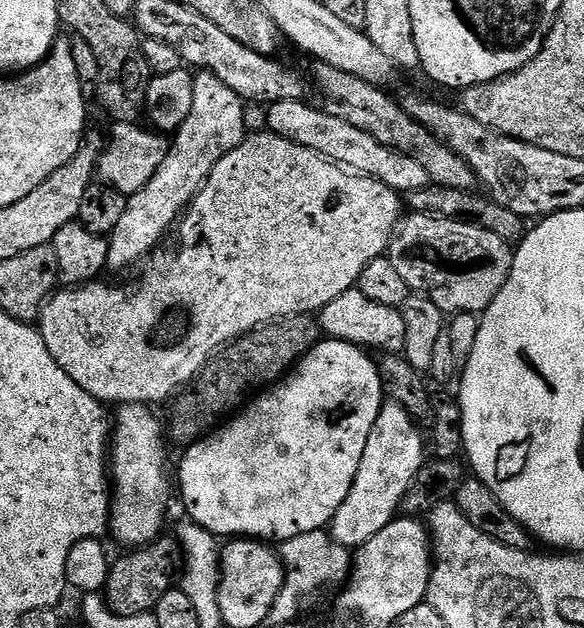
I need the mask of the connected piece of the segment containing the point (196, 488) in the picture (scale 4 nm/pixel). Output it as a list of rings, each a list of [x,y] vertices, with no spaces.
[[[322,339],[297,361],[284,379],[268,390],[262,391],[252,402],[246,403],[228,422],[222,423],[216,430],[210,431],[200,440],[188,445],[184,449],[185,457],[181,460],[181,500],[189,511],[188,519],[194,524],[203,526],[218,538],[252,538],[262,542],[273,542],[271,540],[284,542],[301,534],[322,531],[330,525],[355,482],[355,474],[359,470],[363,450],[367,450],[367,438],[375,426],[375,418],[379,418],[387,400],[387,389],[381,378],[378,361],[372,360],[369,356],[372,355],[366,349],[358,348],[355,344],[346,344],[344,340]]]

